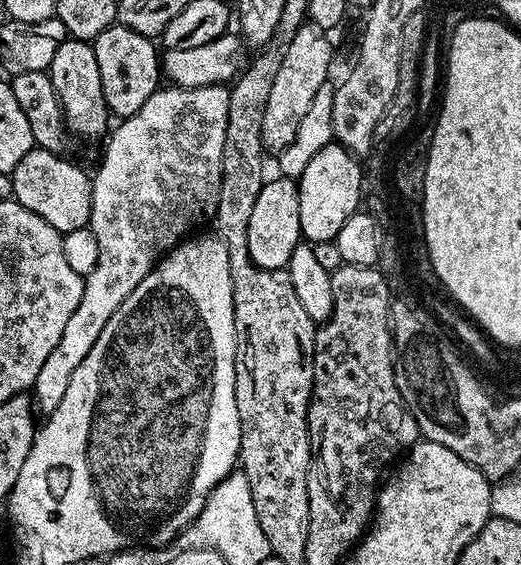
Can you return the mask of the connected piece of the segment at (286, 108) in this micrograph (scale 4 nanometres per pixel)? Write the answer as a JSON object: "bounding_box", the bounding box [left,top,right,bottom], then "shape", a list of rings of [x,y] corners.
{"bounding_box":[262,23,332,155],"shape":[[[311,23],[293,35],[280,57],[280,66],[275,66],[272,73],[270,95],[266,99],[266,111],[262,115],[262,135],[265,150],[279,155],[298,135],[298,123],[302,123],[302,115],[310,111],[310,103],[314,103],[314,95],[318,95],[318,87],[329,80],[328,68],[332,65],[332,45],[327,41],[325,30]]]}

